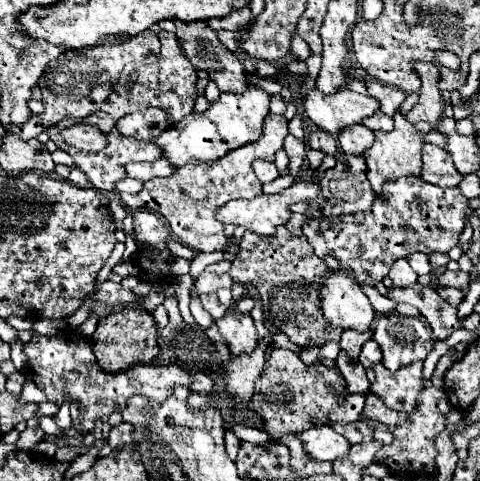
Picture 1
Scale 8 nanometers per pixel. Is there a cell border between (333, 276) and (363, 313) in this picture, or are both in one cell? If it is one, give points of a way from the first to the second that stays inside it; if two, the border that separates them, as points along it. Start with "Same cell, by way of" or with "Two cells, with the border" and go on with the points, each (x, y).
Same cell, by way of (340, 302)

